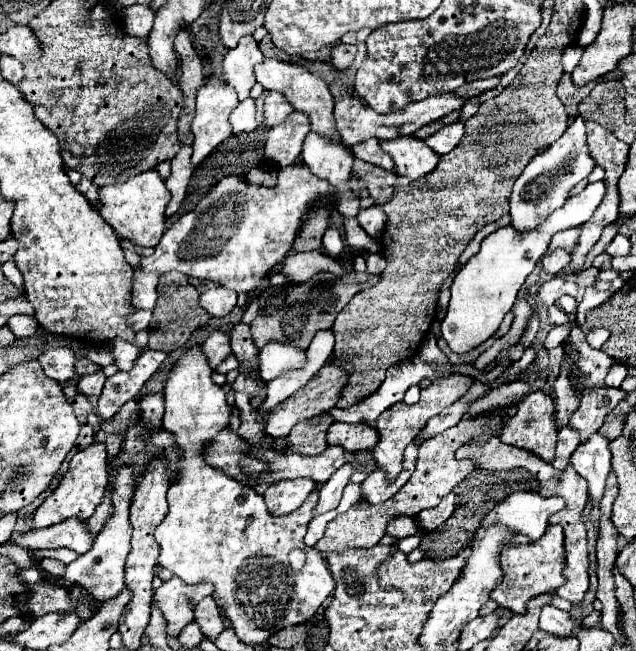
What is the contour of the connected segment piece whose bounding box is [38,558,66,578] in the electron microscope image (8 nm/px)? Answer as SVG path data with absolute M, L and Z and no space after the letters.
M46 558L46 560L42 560L42 562L38 562L40 566L42 566L42 570L46 570L50 576L54 576L54 578L60 578L62 574L64 574L64 564L62 562L58 562L58 560L50 560L50 558Z

